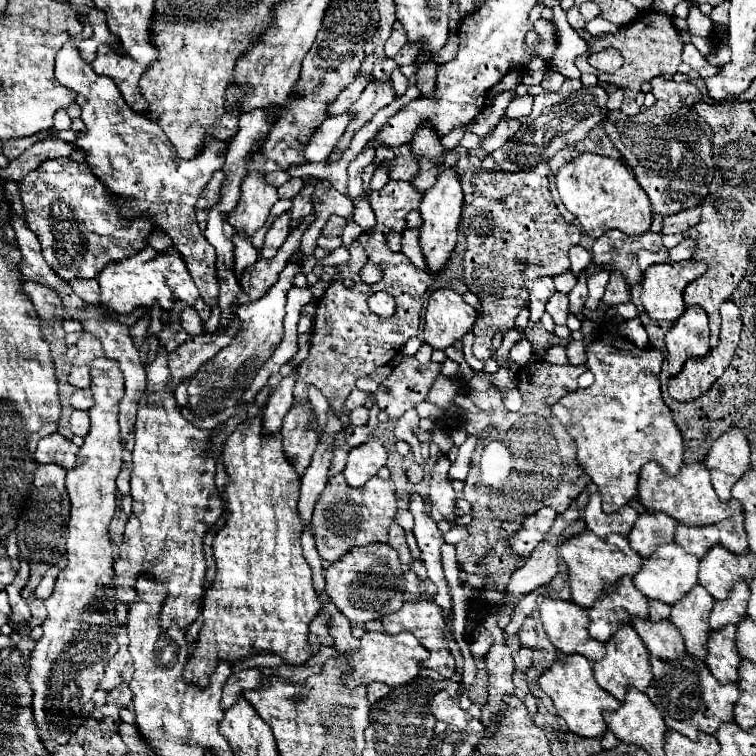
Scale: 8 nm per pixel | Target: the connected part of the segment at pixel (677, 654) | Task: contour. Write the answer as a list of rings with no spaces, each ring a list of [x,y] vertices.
[[[633,618],[631,626],[635,628],[635,632],[641,636],[647,652],[659,660],[679,660],[685,654],[685,646],[683,646],[683,638],[679,634],[679,630],[675,630],[675,626],[671,626],[671,622],[663,620],[663,622],[643,622],[639,618]]]

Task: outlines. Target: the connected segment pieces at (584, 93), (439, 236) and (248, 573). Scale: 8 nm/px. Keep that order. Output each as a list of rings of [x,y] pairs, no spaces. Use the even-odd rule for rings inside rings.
[[[593,86],[593,88],[581,88],[571,94],[549,94],[541,92],[533,98],[533,112],[529,114],[529,120],[525,128],[511,136],[507,144],[499,150],[495,150],[491,156],[495,162],[501,166],[505,172],[519,172],[535,166],[537,162],[545,162],[551,156],[555,156],[559,150],[565,146],[571,146],[577,140],[583,140],[605,116],[607,116],[607,90],[603,86]]]
[[[443,170],[435,182],[433,188],[429,188],[423,198],[421,198],[421,234],[419,234],[419,244],[421,244],[421,252],[425,256],[425,264],[429,268],[431,274],[439,274],[447,260],[451,258],[451,252],[455,248],[455,240],[457,240],[457,224],[461,218],[461,206],[463,206],[463,190],[461,190],[461,182],[457,178],[455,170]]]
[[[261,412],[257,418],[253,418],[251,428],[239,424],[223,446],[223,464],[231,478],[225,488],[231,514],[227,518],[227,524],[217,532],[213,540],[217,576],[203,600],[205,624],[195,642],[197,648],[193,650],[183,672],[185,682],[197,688],[207,688],[209,676],[221,660],[227,660],[233,666],[253,654],[265,652],[283,658],[291,666],[303,666],[315,654],[309,644],[309,624],[321,610],[321,604],[313,590],[311,568],[301,554],[301,526],[297,516],[301,480],[295,474],[295,468],[283,456],[281,446],[281,434],[261,436]]]

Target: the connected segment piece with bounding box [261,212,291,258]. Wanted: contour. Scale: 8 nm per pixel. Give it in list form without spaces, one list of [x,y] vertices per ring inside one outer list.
[[[289,212],[283,214],[283,216],[279,216],[279,218],[275,218],[273,226],[269,228],[269,232],[265,236],[263,248],[261,248],[261,256],[263,258],[273,258],[277,254],[277,250],[283,246],[283,242],[289,236],[289,222],[291,222]]]

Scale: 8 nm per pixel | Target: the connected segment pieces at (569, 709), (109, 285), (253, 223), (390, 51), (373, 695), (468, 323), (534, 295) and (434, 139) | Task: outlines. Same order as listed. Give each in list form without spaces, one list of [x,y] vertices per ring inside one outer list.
[[[571,654],[571,656],[559,656],[557,662],[543,672],[543,676],[539,678],[539,686],[543,692],[547,692],[557,708],[557,714],[567,722],[567,728],[583,738],[603,738],[607,726],[603,720],[603,712],[605,710],[617,710],[619,708],[619,700],[613,698],[611,694],[603,692],[601,686],[597,686],[595,678],[593,678],[593,668],[591,662],[579,654]]]
[[[147,246],[139,254],[135,254],[135,258],[127,258],[123,262],[117,262],[115,266],[107,266],[107,270],[99,274],[97,282],[101,286],[101,304],[107,304],[119,314],[127,314],[139,306],[151,308],[155,302],[163,310],[171,310],[177,300],[193,306],[193,302],[199,298],[185,262],[179,254],[175,254],[175,248],[157,252]]]
[[[249,172],[241,184],[241,200],[235,214],[231,214],[231,226],[253,236],[257,228],[265,224],[269,210],[277,200],[277,188],[265,182],[265,174]]]
[[[395,20],[395,24],[393,24],[393,34],[391,34],[389,40],[385,42],[385,56],[387,56],[387,58],[393,58],[405,44],[407,44],[407,34],[403,34],[401,22]]]
[[[379,682],[371,684],[367,690],[369,690],[369,702],[371,702],[371,704],[377,702],[377,700],[381,700],[381,698],[385,698],[385,696],[391,692],[391,688],[387,688],[387,686],[379,684]]]
[[[435,290],[425,310],[425,344],[445,350],[461,340],[475,324],[475,310],[453,290]]]
[[[537,278],[535,282],[525,281],[525,284],[529,290],[529,322],[531,326],[539,324],[541,316],[545,314],[545,304],[547,300],[551,298],[551,294],[555,292],[555,284],[553,284],[553,278]]]
[[[421,126],[415,132],[415,138],[411,142],[411,150],[417,152],[419,156],[427,156],[427,158],[435,158],[439,162],[439,158],[445,154],[445,148],[439,142],[439,136],[429,128],[429,126]]]

